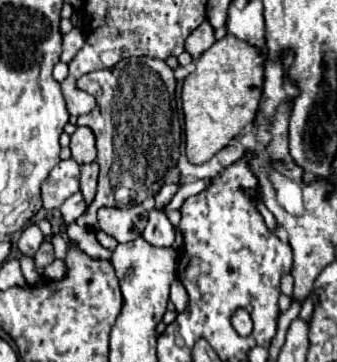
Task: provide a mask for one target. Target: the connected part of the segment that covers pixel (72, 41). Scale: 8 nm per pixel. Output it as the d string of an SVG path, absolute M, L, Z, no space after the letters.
M72 28L68 34L64 34L62 62L70 62L84 44L86 44L86 32L82 28Z

